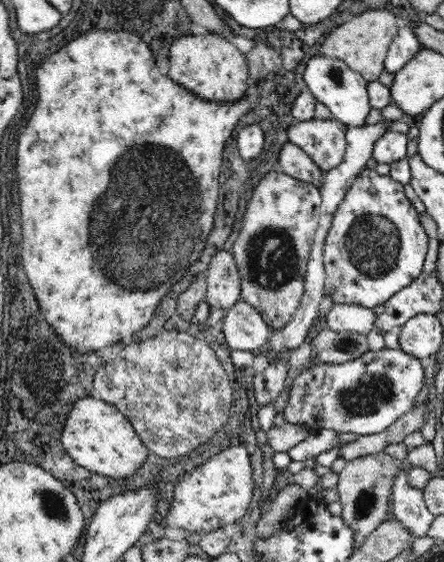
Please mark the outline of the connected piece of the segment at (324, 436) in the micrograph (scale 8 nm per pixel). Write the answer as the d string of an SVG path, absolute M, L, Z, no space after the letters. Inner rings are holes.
M311 430L311 434L303 442L293 446L287 454L291 456L293 462L299 462L299 460L317 458L319 454L335 448L337 444L339 444L339 432L335 432L335 430Z

